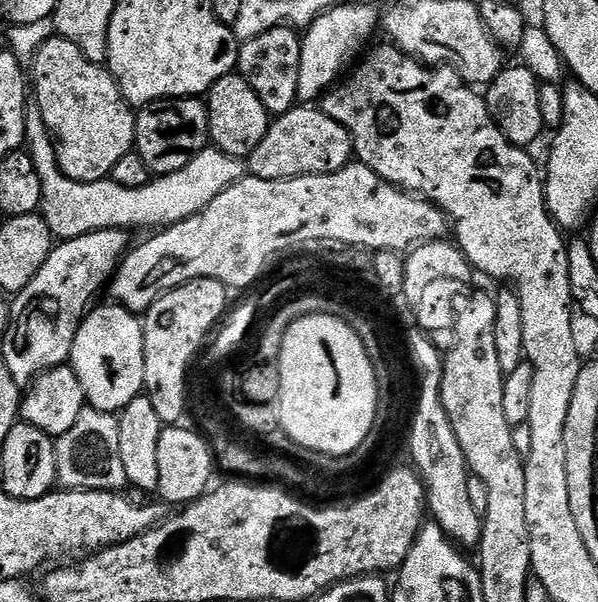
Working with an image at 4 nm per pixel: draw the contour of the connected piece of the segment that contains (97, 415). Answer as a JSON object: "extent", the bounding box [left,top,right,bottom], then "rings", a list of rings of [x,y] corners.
{"extent":[56,407,128,493],"rings":[[[86,407],[78,415],[78,423],[56,441],[56,479],[61,486],[73,489],[101,489],[115,493],[128,485],[126,467],[122,467],[122,455],[118,452],[118,420],[111,413]]]}

